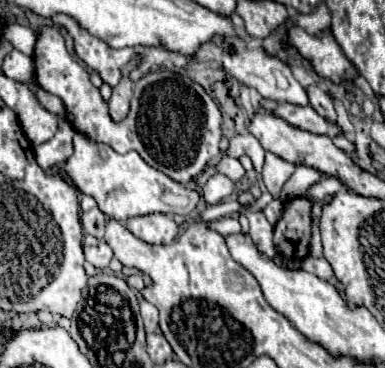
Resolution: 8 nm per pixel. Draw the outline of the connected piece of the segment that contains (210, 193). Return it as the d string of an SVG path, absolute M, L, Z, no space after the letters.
M217 173L217 175L211 175L203 187L203 199L213 205L213 203L219 203L221 199L229 197L231 193L235 191L235 183L223 175L223 173Z

